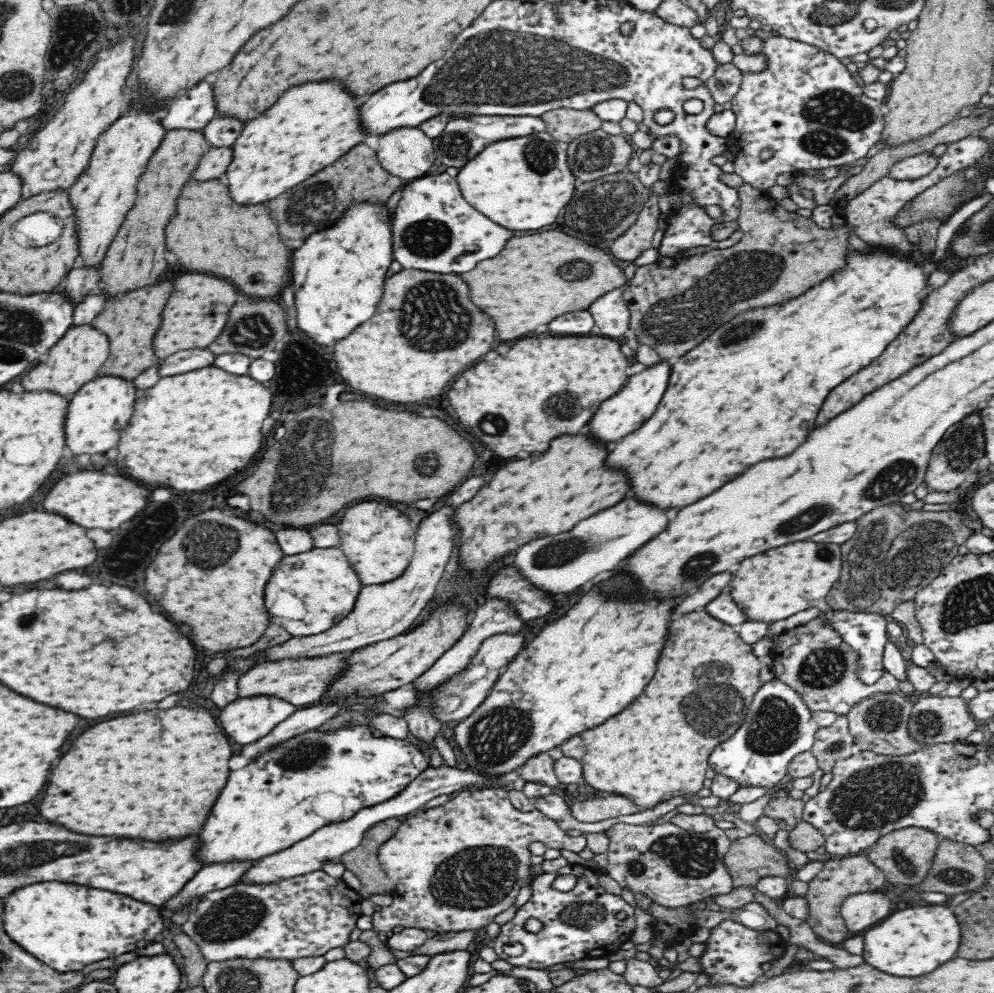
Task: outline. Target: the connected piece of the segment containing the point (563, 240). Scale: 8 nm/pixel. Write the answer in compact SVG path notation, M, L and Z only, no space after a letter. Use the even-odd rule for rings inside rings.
M556 230L512 238L506 244L506 248L502 250L502 254L498 254L498 258L490 258L490 260L478 264L474 270L464 274L462 278L466 278L466 282L470 286L472 302L494 318L496 330L502 340L514 340L518 336L534 332L538 326L550 324L556 316L562 316L566 312L586 310L594 300L598 300L606 292L616 290L628 283L624 269L616 265L604 250L600 250L592 244L586 244L584 240L572 238L564 232L556 232ZM575 264L581 274L577 278L571 274L571 270L576 269Z

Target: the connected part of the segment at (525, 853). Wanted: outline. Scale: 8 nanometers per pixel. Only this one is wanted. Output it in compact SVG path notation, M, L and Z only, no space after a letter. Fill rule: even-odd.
M493 787L479 788L474 792L463 790L442 806L421 808L409 814L394 836L378 848L378 862L387 878L394 882L394 902L373 914L372 930L389 934L395 926L404 926L444 934L474 931L489 925L496 916L512 907L520 889L529 885L531 854L528 846L532 842L544 842L547 848L564 848L578 854L586 848L584 832L574 837L564 831L558 822L536 809L530 812L517 810L508 799L508 791Z

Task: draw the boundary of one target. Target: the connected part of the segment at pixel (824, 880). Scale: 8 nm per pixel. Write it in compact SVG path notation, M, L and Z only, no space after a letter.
M864 853L830 859L823 863L823 869L808 882L808 892L804 895L809 905L809 918L806 921L818 937L839 946L841 942L855 936L855 933L848 930L841 916L841 905L844 900L854 894L884 889L884 882L887 879L876 865L868 861Z

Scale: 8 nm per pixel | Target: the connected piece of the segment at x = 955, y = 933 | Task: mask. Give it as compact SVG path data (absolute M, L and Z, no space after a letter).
M918 906L892 914L876 928L864 932L864 960L892 976L922 976L956 956L960 926L948 907Z

